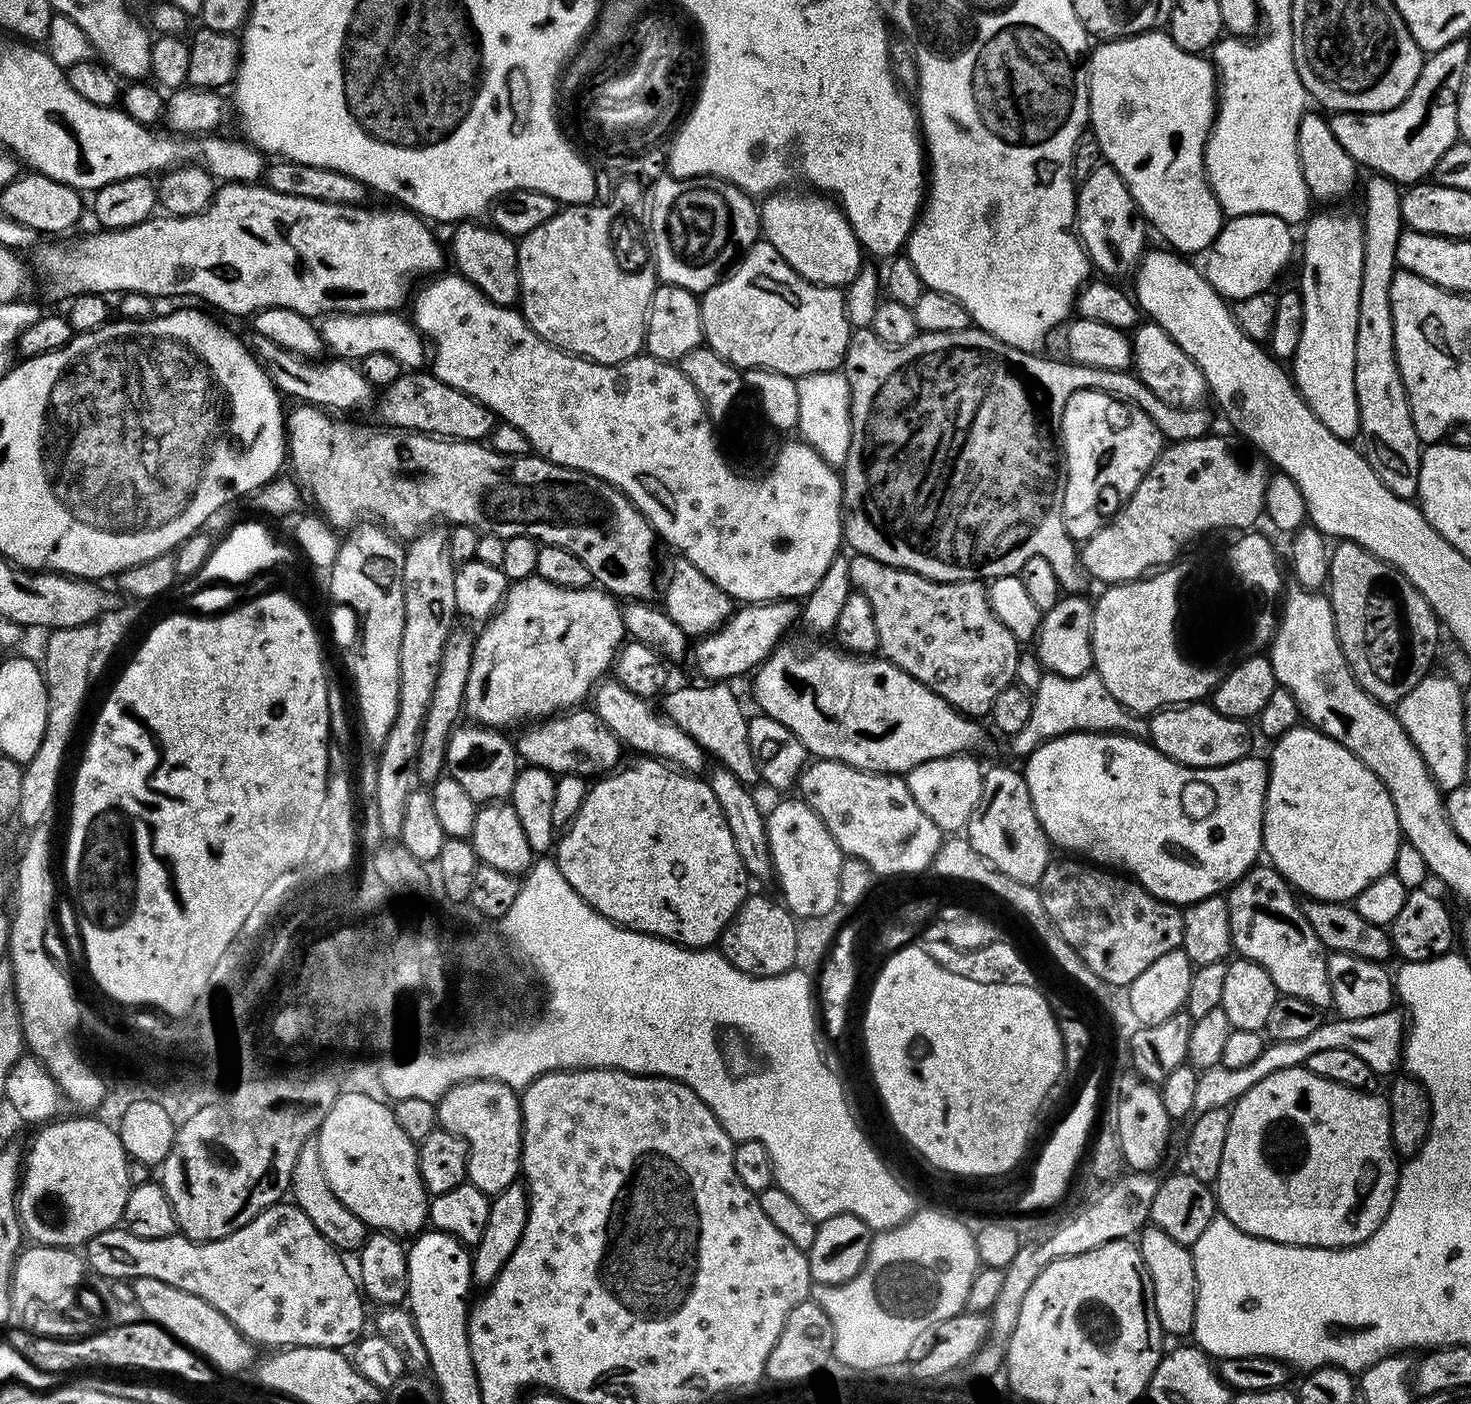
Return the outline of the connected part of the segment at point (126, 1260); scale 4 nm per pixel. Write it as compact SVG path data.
M292 1202L269 1206L250 1223L221 1240L196 1243L181 1234L166 1238L138 1238L127 1227L117 1226L90 1238L86 1245L87 1267L91 1271L93 1268L98 1275L108 1276L109 1281L158 1278L158 1282L178 1286L178 1290L186 1290L226 1314L232 1325L253 1344L273 1344L271 1347L276 1350L289 1346L344 1350L348 1343L351 1345L357 1339L356 1331L364 1324L365 1301L343 1259L345 1257L333 1248L330 1241L314 1230L314 1222L310 1222L310 1218L306 1218L306 1214L302 1214Z

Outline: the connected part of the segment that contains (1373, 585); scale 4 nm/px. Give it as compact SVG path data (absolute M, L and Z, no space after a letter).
M1352 540L1337 545L1330 552L1328 580L1342 654L1364 691L1379 704L1395 706L1433 671L1442 625L1401 572Z

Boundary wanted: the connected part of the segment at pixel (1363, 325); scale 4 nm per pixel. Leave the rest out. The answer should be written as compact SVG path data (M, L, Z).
M1375 174L1364 184L1364 257L1362 258L1362 290L1358 293L1358 338L1354 338L1354 394L1360 411L1360 436L1368 439L1366 455L1374 474L1394 494L1404 500L1412 500L1418 490L1420 453L1422 445L1414 430L1414 418L1410 414L1410 402L1406 386L1400 377L1394 346L1394 314L1390 306L1390 282L1398 271L1398 253L1402 248L1402 229L1405 227L1400 205L1401 189L1392 180Z

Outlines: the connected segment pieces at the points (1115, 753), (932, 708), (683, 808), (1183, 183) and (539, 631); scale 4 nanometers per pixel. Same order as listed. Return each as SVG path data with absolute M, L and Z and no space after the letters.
M1067 732L1065 736L1056 736L1053 740L1037 746L1026 757L1025 764L1028 765L1023 765L1022 771L1026 778L1026 786L1030 786L1030 798L1034 802L1038 822L1043 826L1044 833L1048 835L1049 841L1055 847L1057 844L1060 848L1069 848L1072 851L1069 853L1079 854L1097 865L1123 870L1147 892L1154 894L1159 900L1165 900L1167 904L1187 906L1194 902L1202 902L1202 898L1221 895L1225 889L1237 884L1249 870L1256 867L1261 859L1264 847L1264 803L1268 793L1269 763L1265 757L1262 759L1255 754L1249 754L1226 766L1191 768L1162 754L1144 738L1102 732Z
M787 642L781 643L751 677L752 696L760 707L757 709L786 726L805 747L809 757L840 761L866 772L907 774L922 762L958 756L976 750L972 748L983 742L984 732L975 719L951 708L941 696L922 686L922 682L910 678L906 670L883 658L861 658L845 654L839 647L831 647L795 648Z
M636 758L633 764L626 764L619 770L597 779L587 789L581 808L577 810L576 816L568 824L564 832L565 836L563 833L559 837L554 848L554 859L560 868L562 878L566 878L566 882L570 882L572 889L589 906L598 910L598 914L602 914L615 924L620 924L623 928L633 928L635 932L644 932L648 936L659 936L662 940L670 940L673 944L686 948L707 949L719 941L720 935L724 933L724 927L734 918L734 914L750 894L750 888L748 888L750 877L744 871L742 858L738 858L738 849L735 848L734 838L730 835L730 826L726 826L722 806L718 806L718 798L714 798L714 790L708 785L707 779L699 775L679 771L665 764L663 760L651 758Z
M1153 30L1142 32L1138 36L1125 36L1123 40L1105 40L1097 43L1091 49L1086 67L1088 70L1088 118L1090 128L1097 136L1101 157L1120 175L1122 182L1126 182L1134 202L1140 208L1140 215L1151 227L1153 224L1164 235L1164 240L1168 243L1165 245L1171 246L1180 254L1200 251L1203 253L1211 247L1222 227L1220 203L1217 202L1216 195L1208 184L1208 175L1204 172L1204 147L1208 141L1208 135L1212 132L1218 107L1218 73L1213 61L1203 55L1182 50L1173 42L1167 31Z
M535 574L524 576L520 580L511 581L508 591L505 592L503 601L499 608L488 617L484 628L475 637L472 645L472 661L470 662L469 677L466 679L463 711L468 712L467 719L477 725L497 730L509 730L515 724L523 725L525 722L539 722L547 717L555 716L565 710L575 709L585 703L584 699L593 695L594 689L609 675L619 652L621 644L625 643L626 633L624 631L624 617L619 603L609 593L596 586L586 588L563 588L549 580L543 580Z

